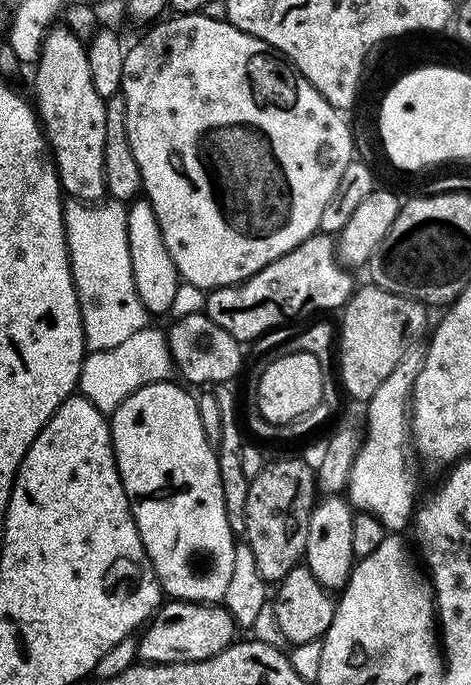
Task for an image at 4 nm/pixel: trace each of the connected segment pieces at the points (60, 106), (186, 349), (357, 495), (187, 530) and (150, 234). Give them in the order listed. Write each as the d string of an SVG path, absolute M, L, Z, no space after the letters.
M53 26L44 35L44 45L34 68L34 107L65 197L84 200L88 204L103 201L106 196L106 101L100 97L98 90L94 90L86 44L65 26Z
M202 310L188 312L180 316L169 328L166 328L168 337L168 349L172 355L172 367L178 373L179 379L192 384L204 384L200 386L215 386L228 384L240 372L240 363L244 356L240 353L241 341L235 340L218 322L214 322Z
M412 347L390 370L386 382L374 390L374 394L366 402L366 423L360 441L360 449L352 463L346 489L346 499L356 512L374 514L378 522L382 522L385 533L400 534L403 528L413 523L414 513L418 507L416 500L416 484L408 480L408 448L410 452L410 401L412 387L420 367L424 361L424 353L419 347Z
M172 383L142 386L116 407L110 416L112 449L116 455L116 469L132 506L132 517L142 538L142 546L160 579L161 589L174 600L216 604L223 601L230 585L237 541L226 518L222 478L218 474L216 461L217 449L202 430L197 397L191 396L187 387Z
M137 199L128 208L128 245L134 286L138 290L138 298L142 306L150 314L170 311L176 295L179 294L180 288L182 289L182 281L179 270L174 266L174 258L170 258L170 250L166 250L162 230L158 226L154 210L149 206L147 199Z

